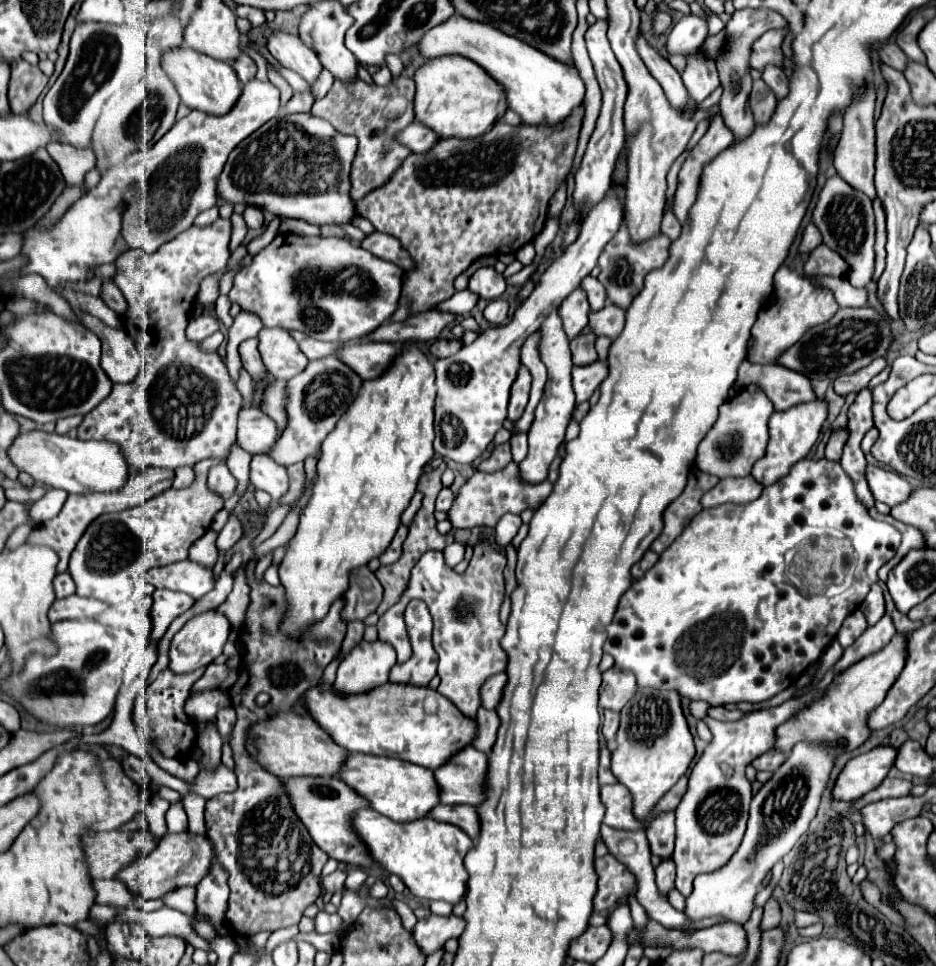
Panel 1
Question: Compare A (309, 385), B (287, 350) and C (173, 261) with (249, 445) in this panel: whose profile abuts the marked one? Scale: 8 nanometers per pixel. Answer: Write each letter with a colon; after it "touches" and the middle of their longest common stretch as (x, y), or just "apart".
A: touches (271, 447)
B: apart
C: touches (236, 424)

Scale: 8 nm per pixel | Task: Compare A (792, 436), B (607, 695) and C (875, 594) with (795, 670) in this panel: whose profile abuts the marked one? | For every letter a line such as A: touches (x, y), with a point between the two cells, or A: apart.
A: touches (786, 473)
B: touches (628, 670)
C: touches (867, 593)

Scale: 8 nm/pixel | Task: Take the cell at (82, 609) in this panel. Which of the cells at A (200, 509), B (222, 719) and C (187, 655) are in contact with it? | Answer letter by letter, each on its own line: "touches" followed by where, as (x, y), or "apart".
A: touches (82, 596)
B: apart
C: apart

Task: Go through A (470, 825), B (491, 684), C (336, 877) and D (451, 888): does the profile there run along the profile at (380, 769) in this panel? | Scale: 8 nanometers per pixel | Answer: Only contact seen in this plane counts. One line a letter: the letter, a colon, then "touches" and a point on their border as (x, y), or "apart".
A: touches (431, 809)
B: apart
C: apart
D: touches (394, 819)

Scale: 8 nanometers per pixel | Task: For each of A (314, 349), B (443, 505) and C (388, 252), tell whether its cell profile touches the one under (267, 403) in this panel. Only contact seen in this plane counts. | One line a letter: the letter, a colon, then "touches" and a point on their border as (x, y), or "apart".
A: apart
B: apart
C: apart

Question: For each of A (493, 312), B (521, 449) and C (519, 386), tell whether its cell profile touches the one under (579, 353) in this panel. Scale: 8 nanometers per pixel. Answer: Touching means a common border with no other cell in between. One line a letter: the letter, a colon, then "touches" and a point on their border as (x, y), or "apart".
A: apart
B: apart
C: apart

